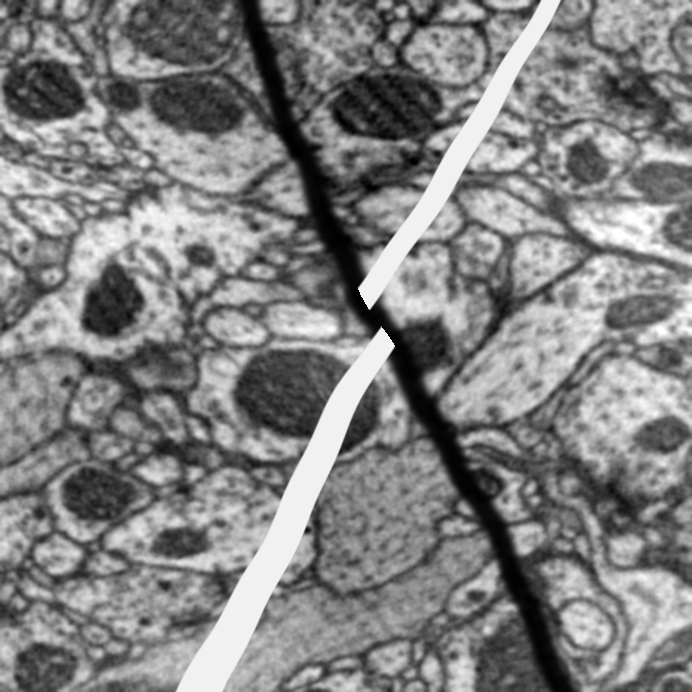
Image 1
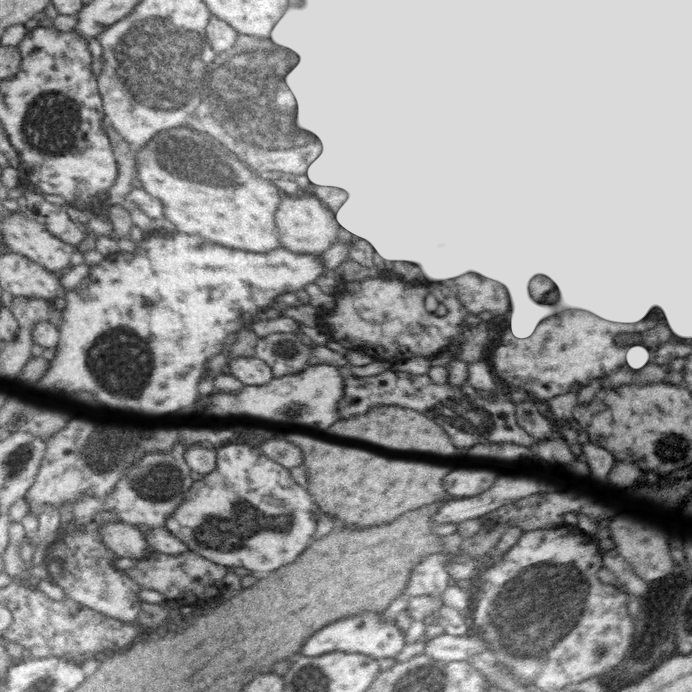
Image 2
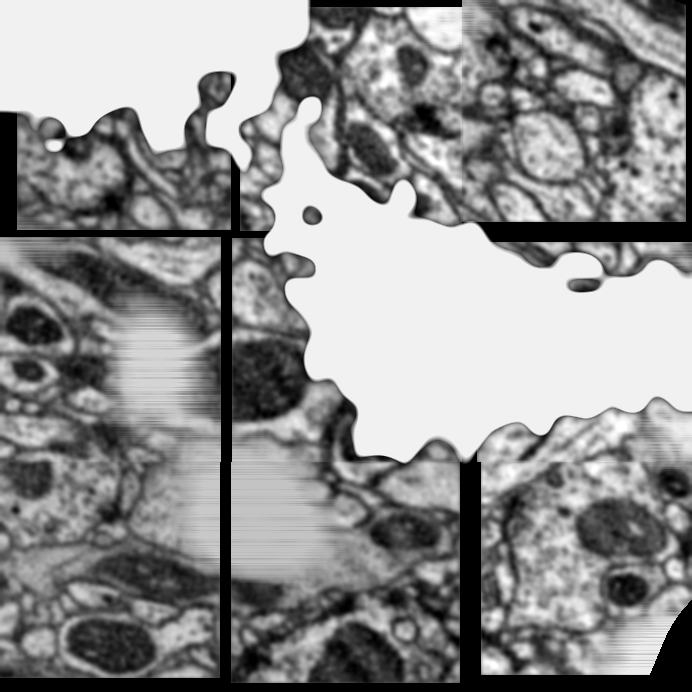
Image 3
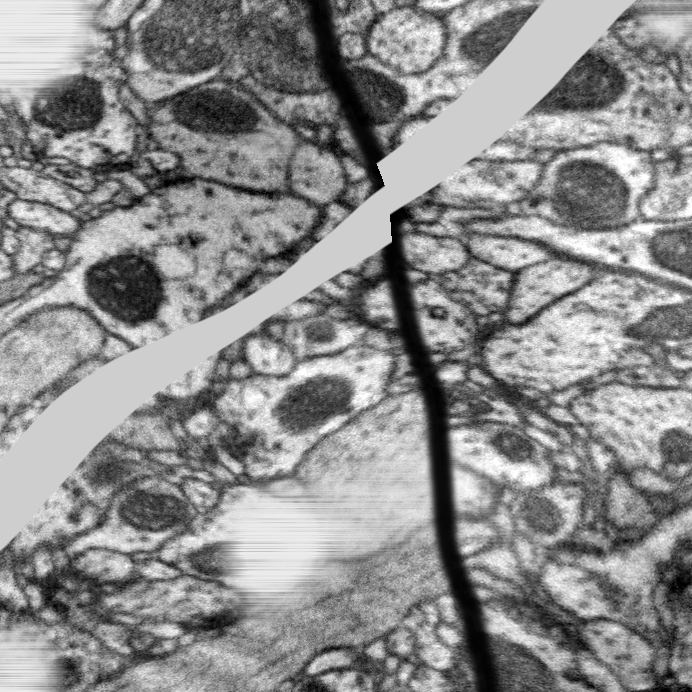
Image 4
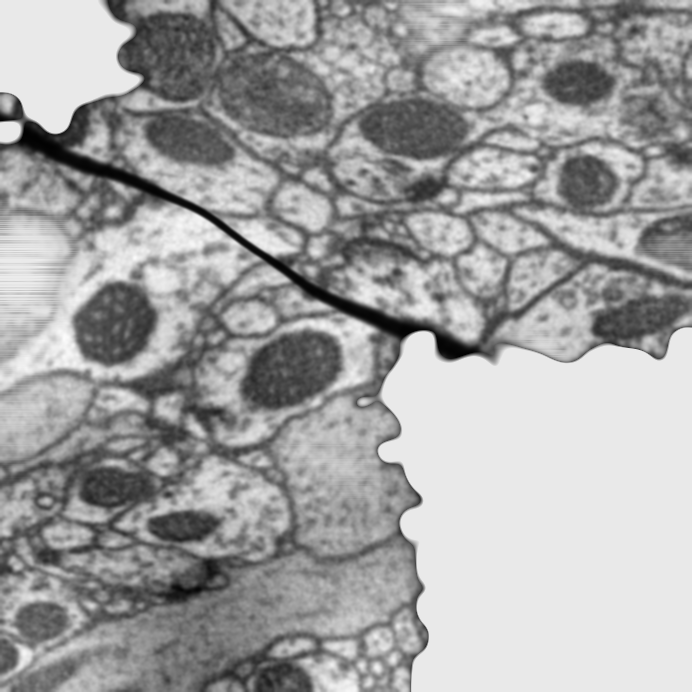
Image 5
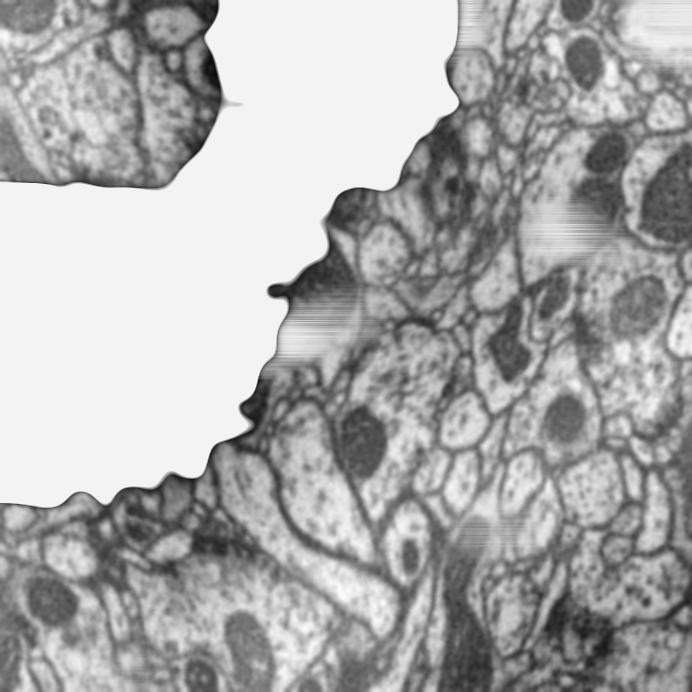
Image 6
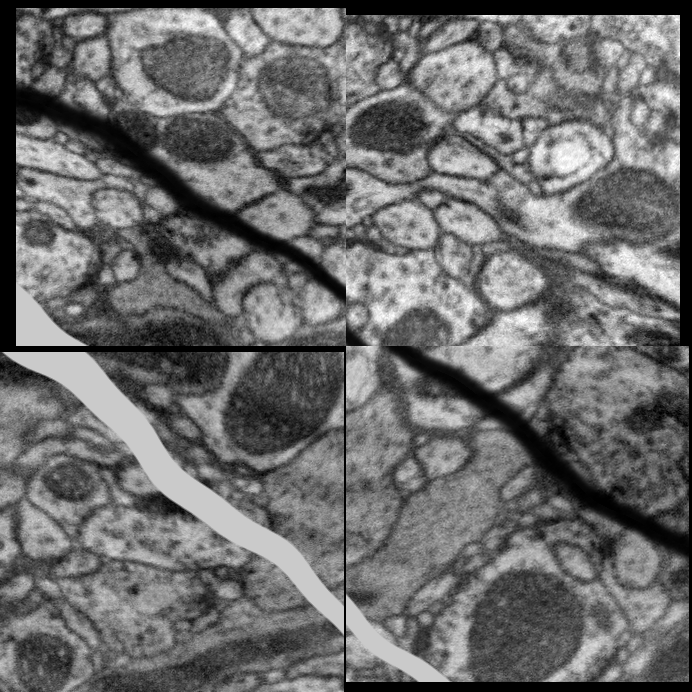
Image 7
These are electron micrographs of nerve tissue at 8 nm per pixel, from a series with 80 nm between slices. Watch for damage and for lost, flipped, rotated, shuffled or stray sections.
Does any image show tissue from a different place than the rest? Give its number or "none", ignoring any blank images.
none

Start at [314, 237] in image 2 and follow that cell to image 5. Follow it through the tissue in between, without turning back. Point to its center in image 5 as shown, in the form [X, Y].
[310, 209]

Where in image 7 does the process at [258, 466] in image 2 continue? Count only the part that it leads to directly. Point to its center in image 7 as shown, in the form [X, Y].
[199, 536]

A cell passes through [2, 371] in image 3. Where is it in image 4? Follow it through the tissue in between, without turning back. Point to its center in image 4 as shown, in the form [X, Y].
[157, 509]

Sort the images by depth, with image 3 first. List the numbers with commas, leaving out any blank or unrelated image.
3, 6, 7, 1, 5, 4, 2

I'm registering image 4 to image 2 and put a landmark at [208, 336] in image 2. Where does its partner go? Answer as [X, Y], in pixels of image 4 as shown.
[216, 281]

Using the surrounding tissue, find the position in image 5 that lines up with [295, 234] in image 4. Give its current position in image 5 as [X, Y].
[290, 250]

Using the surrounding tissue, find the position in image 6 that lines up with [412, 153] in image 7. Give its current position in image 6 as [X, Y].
[533, 441]

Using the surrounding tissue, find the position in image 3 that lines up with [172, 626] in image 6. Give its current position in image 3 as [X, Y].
[577, 599]

